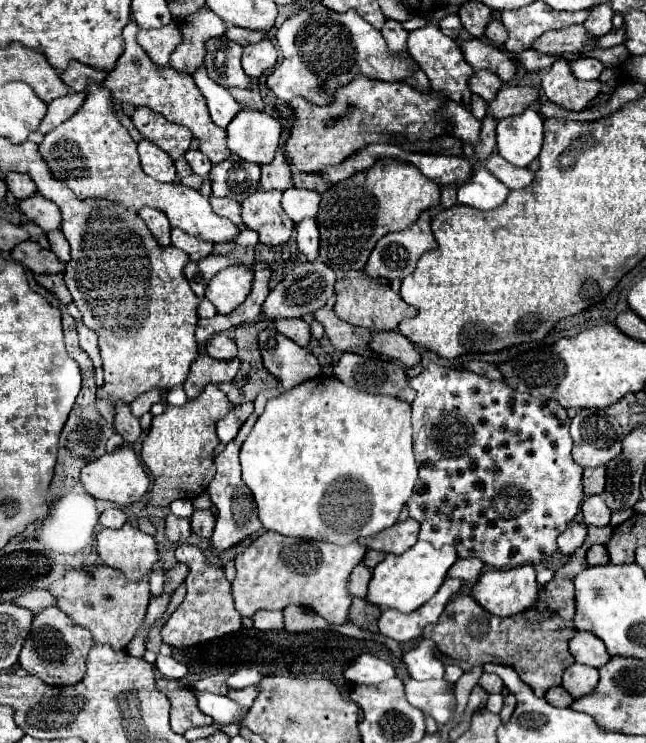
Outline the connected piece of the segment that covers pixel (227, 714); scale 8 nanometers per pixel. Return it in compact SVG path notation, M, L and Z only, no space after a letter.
M196 692L196 698L198 698L198 708L204 714L212 716L222 726L226 726L226 724L238 724L238 716L242 714L242 708L240 708L240 704L232 702L228 696L208 694L208 692Z

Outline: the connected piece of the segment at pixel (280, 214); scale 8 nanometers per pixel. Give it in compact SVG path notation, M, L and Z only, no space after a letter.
M258 190L242 202L244 226L258 232L260 242L268 246L286 244L292 236L294 222L280 206L282 194L276 190Z

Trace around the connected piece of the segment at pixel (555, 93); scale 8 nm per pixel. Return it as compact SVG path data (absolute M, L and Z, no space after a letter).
M566 60L554 62L554 66L542 76L542 90L546 98L566 110L584 110L600 92L600 82L584 82L574 78Z

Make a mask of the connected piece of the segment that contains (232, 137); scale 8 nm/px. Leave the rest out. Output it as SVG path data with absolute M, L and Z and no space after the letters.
M240 110L228 124L226 146L240 160L252 164L270 164L280 142L280 122L266 112Z

